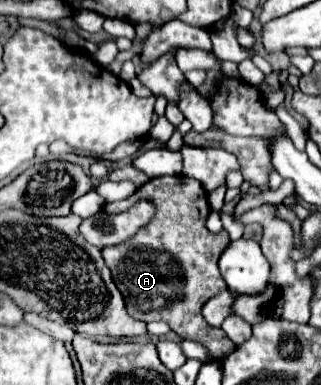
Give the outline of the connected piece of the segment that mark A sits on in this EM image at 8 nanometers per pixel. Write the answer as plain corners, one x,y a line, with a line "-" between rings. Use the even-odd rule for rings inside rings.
166,175
150,179
124,201
106,203
104,211
126,211
142,197
148,197
156,203
156,217
142,227
134,239
122,243
120,247
116,245
102,249
102,257
112,271
114,283
124,295
126,311
130,317
144,323
168,323
172,333
178,337
208,347
208,353
214,359
228,357
236,345
222,329
210,327
200,315
204,301
226,289
226,283
218,273
218,257
230,243
228,235
214,235
206,229
206,217
210,213
206,191
190,177

